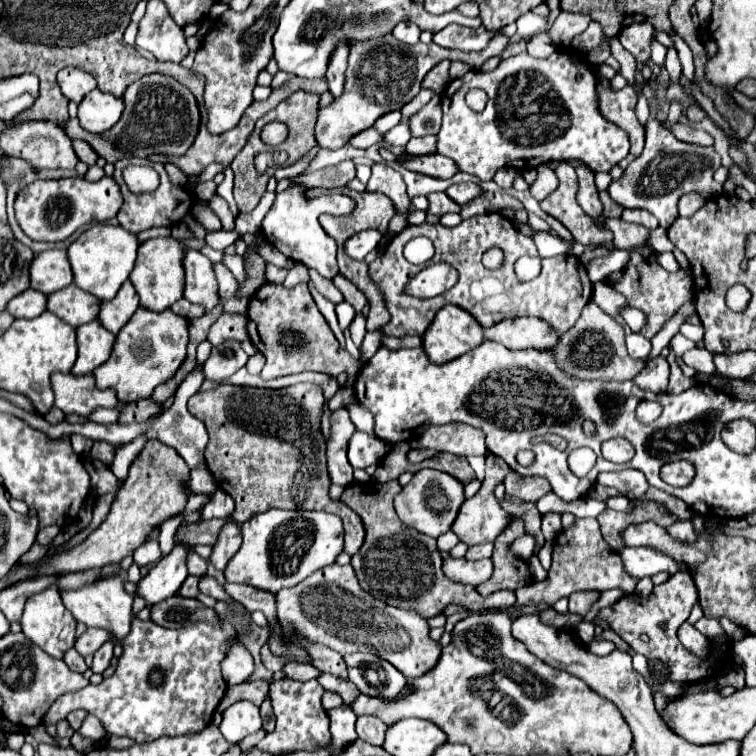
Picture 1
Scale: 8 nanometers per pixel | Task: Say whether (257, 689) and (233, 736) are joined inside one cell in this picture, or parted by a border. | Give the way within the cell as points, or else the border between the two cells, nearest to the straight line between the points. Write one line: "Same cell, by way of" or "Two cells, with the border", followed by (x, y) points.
Two cells, with the border (222, 714), (232, 704), (244, 700), (250, 701), (259, 707)

